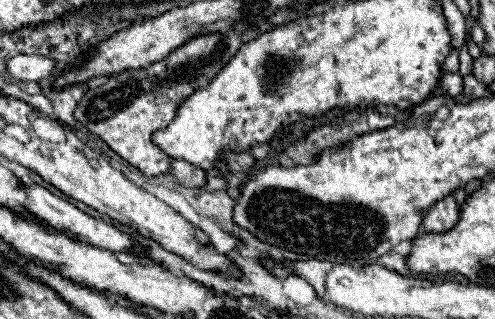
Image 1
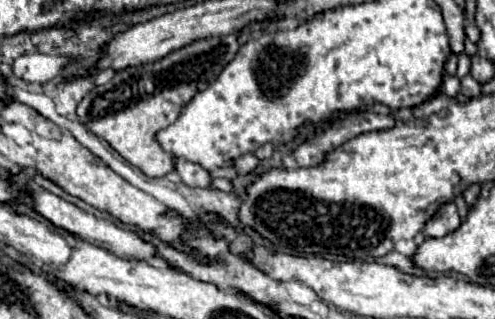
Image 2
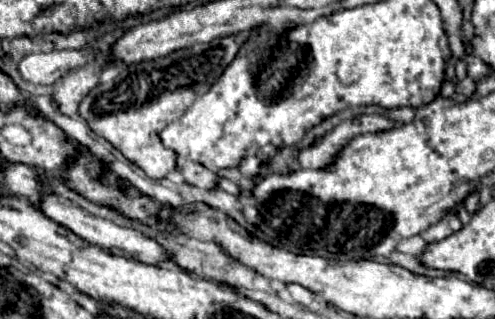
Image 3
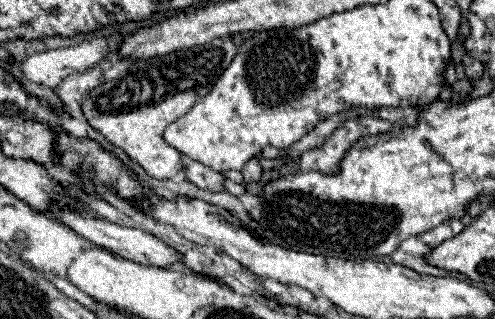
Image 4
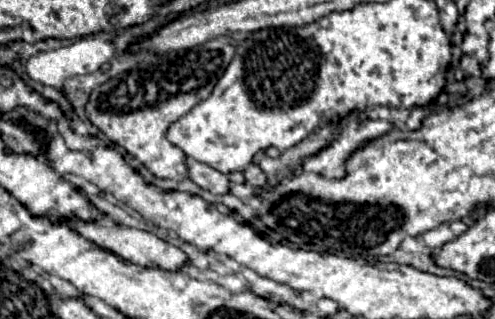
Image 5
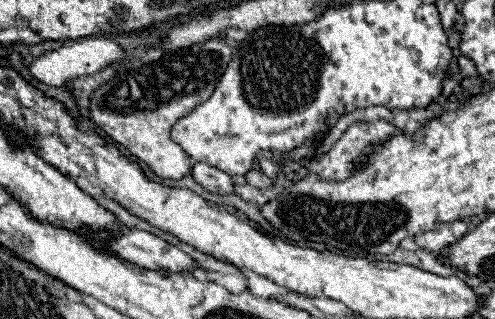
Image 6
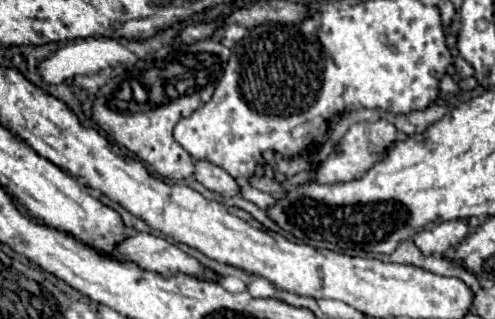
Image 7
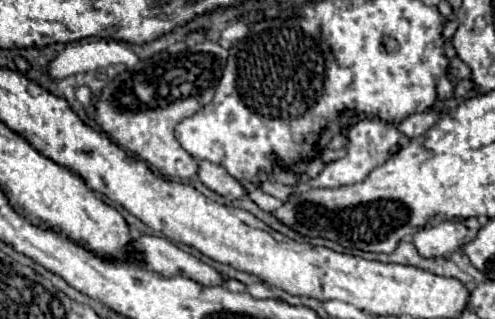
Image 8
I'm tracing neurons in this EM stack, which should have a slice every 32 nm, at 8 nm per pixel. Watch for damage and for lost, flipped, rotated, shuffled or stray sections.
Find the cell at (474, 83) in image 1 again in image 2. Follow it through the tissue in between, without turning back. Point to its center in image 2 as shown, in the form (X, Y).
(469, 86)

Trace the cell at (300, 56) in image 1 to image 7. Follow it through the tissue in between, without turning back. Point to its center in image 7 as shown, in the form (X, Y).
(285, 84)

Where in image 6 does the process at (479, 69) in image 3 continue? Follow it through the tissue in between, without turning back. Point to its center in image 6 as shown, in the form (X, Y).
(466, 68)

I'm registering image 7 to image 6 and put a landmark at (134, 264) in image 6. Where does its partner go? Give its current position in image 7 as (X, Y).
(134, 264)

